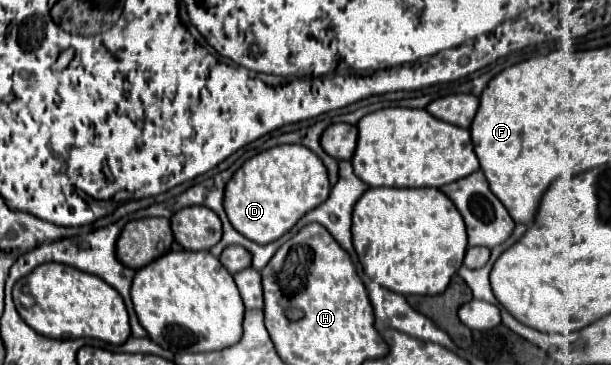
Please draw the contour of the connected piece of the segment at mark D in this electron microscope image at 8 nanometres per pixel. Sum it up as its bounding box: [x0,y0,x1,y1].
[224,145,330,245]

